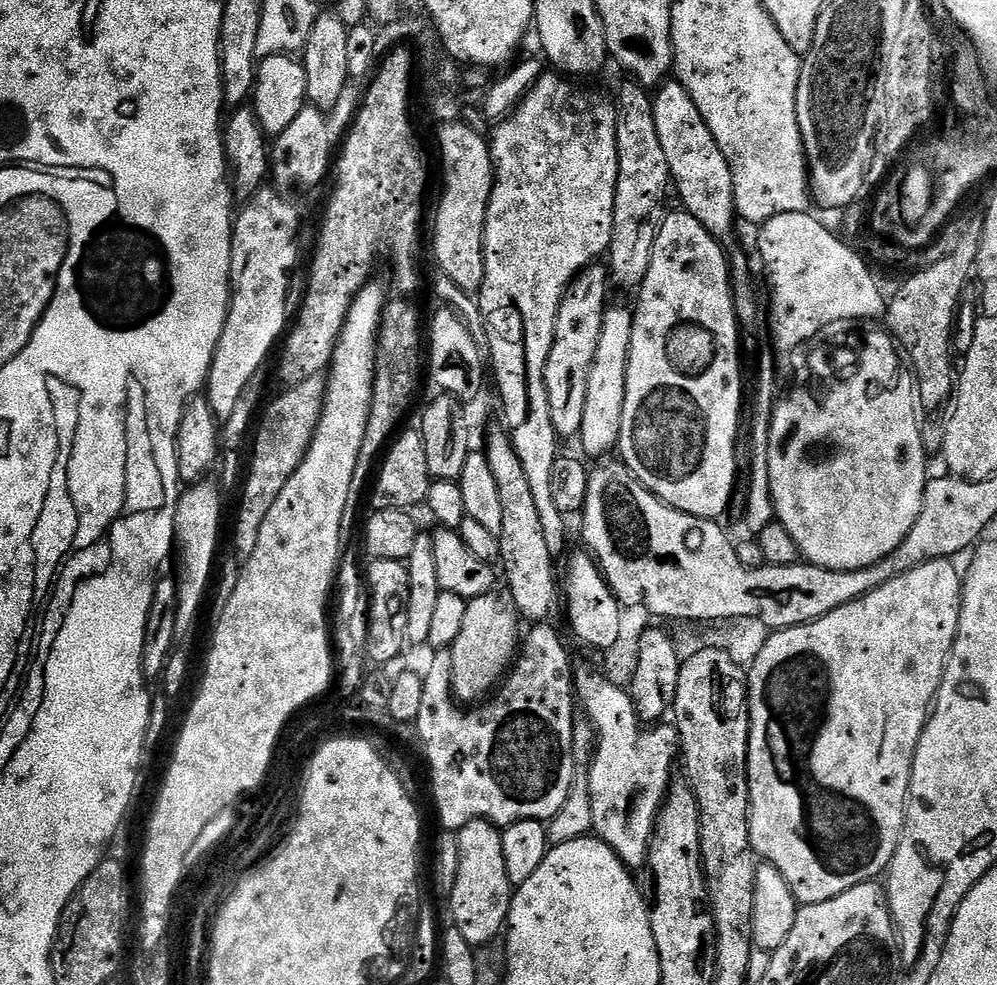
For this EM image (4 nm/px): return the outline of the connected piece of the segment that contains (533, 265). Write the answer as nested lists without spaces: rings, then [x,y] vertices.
[[[548,70],[539,76],[532,84],[532,89],[520,99],[519,104],[503,117],[495,125],[496,128],[490,135],[490,147],[492,149],[492,193],[490,202],[486,210],[486,222],[484,223],[484,281],[478,293],[478,303],[481,316],[485,320],[485,329],[488,332],[488,345],[486,352],[492,355],[490,360],[490,372],[496,375],[496,388],[498,393],[498,404],[504,407],[504,420],[506,431],[512,440],[514,450],[518,454],[518,462],[522,462],[522,474],[526,478],[526,486],[530,486],[530,498],[534,498],[534,506],[538,506],[538,518],[542,518],[542,534],[546,534],[546,546],[554,554],[565,551],[564,543],[568,540],[568,528],[564,525],[566,516],[560,512],[554,504],[553,495],[550,491],[550,477],[553,472],[553,465],[558,457],[556,443],[558,437],[554,430],[554,422],[550,422],[550,402],[546,398],[546,358],[550,358],[550,346],[554,342],[554,326],[556,325],[556,315],[560,309],[560,299],[564,297],[564,291],[568,289],[573,277],[581,269],[591,265],[593,262],[607,253],[610,246],[610,238],[614,230],[614,190],[616,189],[616,178],[618,174],[618,150],[616,149],[616,127],[614,118],[616,109],[613,101],[608,100],[600,92],[595,92],[592,88],[583,88],[583,83],[569,78],[564,74],[557,74],[555,71]]]

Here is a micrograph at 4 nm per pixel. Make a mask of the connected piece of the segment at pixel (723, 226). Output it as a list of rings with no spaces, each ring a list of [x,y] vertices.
[[[668,78],[655,89],[652,96],[652,118],[658,132],[658,142],[662,144],[662,154],[666,154],[666,166],[671,183],[676,184],[676,192],[680,195],[683,211],[690,213],[712,236],[724,238],[732,228],[732,220],[737,219],[736,199],[734,198],[734,182],[732,170],[729,168],[718,142],[714,142],[714,134],[710,134],[710,126],[706,126],[706,118],[698,114],[698,106],[690,98],[679,80]]]

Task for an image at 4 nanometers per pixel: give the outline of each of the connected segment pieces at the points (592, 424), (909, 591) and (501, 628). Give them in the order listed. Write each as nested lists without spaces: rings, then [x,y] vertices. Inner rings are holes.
[[[609,307],[604,313],[602,332],[598,334],[598,350],[594,350],[594,366],[590,366],[590,382],[586,385],[586,408],[582,410],[582,426],[578,443],[592,458],[604,458],[620,443],[622,402],[626,398],[626,366],[632,333],[633,309]]]
[[[951,559],[931,560],[922,566],[918,566],[894,578],[890,582],[886,582],[882,586],[878,586],[878,590],[874,590],[870,594],[866,594],[862,598],[858,598],[854,602],[850,602],[846,606],[842,606],[838,610],[834,610],[830,614],[826,614],[817,620],[811,620],[808,624],[799,624],[793,628],[782,628],[773,631],[764,646],[761,653],[754,658],[752,664],[747,669],[748,677],[748,837],[752,843],[752,850],[756,853],[761,861],[773,864],[778,870],[782,870],[782,878],[786,878],[786,882],[790,886],[792,893],[796,895],[797,901],[801,905],[817,904],[818,902],[826,902],[830,898],[834,898],[838,894],[842,894],[846,890],[850,890],[859,884],[867,884],[875,881],[877,878],[885,875],[886,869],[890,861],[894,858],[896,847],[900,841],[900,835],[904,833],[904,809],[908,806],[908,783],[910,782],[910,774],[912,773],[912,759],[916,753],[916,746],[920,741],[920,735],[924,729],[924,723],[928,721],[928,713],[932,707],[933,700],[936,699],[936,692],[940,689],[940,681],[944,678],[944,666],[949,654],[952,653],[952,643],[956,640],[956,630],[960,621],[960,593],[962,591],[962,576]]]
[[[493,590],[468,601],[462,630],[458,630],[458,638],[454,638],[447,653],[452,667],[452,695],[461,705],[472,706],[483,701],[503,681],[522,643],[520,627],[520,612],[508,591]]]

